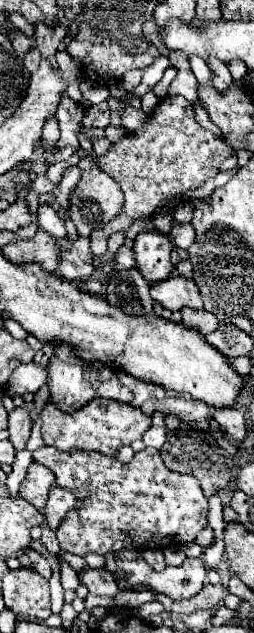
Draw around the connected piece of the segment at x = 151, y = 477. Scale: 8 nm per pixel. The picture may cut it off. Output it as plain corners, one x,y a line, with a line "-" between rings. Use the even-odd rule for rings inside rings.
44,447
44,449
34,451
34,461
36,461
36,463
42,463
42,465
46,465
46,467
50,467
50,469
54,471
54,475
56,475
58,485
60,485
60,487
66,487
66,489
70,489
70,491
74,491
76,497
84,499
84,503
86,503
84,509
74,509
74,511
70,511
70,513
66,515
66,519
60,523
56,535
58,535
58,541
60,541
60,549
62,549
62,551
68,551
68,553
74,553
74,555
84,557
86,553
100,553
100,555
106,555
110,549
112,549
112,551
120,551
120,549
124,549
124,547
128,547
128,549
154,549
154,547
168,547
168,545
180,545
180,543
190,543
190,541
194,541
196,535
206,527
208,499
204,497
202,487
198,485
196,477
194,477
194,475
184,475
184,473
170,471
170,469
162,463
162,457
160,457
158,449
150,449
150,447
146,447
144,451
136,453
134,459
132,459
130,463
120,463
120,461
116,461
116,459
112,459
112,457
102,455
102,453
78,453
78,451
76,451
76,453
64,453
64,451
58,451
58,449
54,449
54,447

